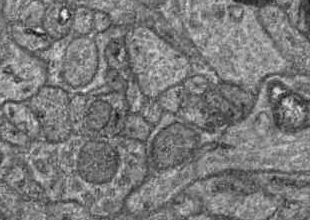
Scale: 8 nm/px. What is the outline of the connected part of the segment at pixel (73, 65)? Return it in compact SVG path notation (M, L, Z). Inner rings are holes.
M78 35L66 48L63 78L73 87L86 85L93 79L97 64L97 47L92 35Z

